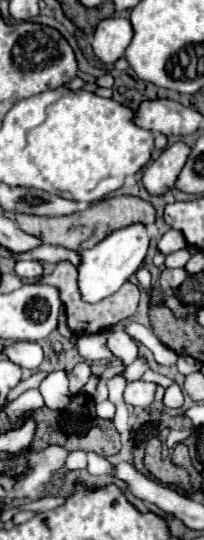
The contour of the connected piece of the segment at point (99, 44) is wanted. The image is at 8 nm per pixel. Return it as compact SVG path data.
M125 17L103 19L93 35L93 51L103 63L115 63L125 55L133 39L133 25Z

